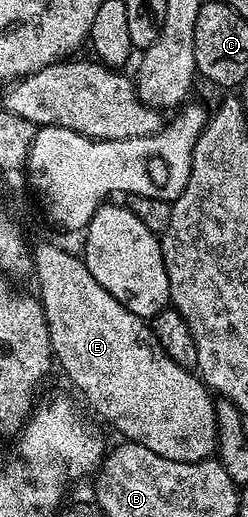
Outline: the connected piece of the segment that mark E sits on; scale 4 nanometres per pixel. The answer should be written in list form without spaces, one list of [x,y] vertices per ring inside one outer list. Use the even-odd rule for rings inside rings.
[[[47,242],[32,249],[32,269],[33,276],[36,276],[39,284],[39,292],[37,291],[43,312],[46,314],[46,322],[50,330],[51,351],[53,360],[56,365],[63,367],[65,375],[71,379],[71,384],[87,399],[87,404],[100,416],[103,420],[108,420],[117,431],[120,432],[124,441],[132,444],[140,444],[145,446],[145,450],[153,450],[153,454],[161,454],[161,458],[173,458],[173,462],[201,462],[202,460],[210,460],[217,452],[217,414],[215,406],[216,397],[212,390],[207,387],[198,375],[192,369],[177,366],[177,362],[173,362],[173,358],[169,358],[169,354],[165,354],[165,350],[161,346],[161,342],[157,342],[157,338],[152,333],[150,325],[146,319],[133,314],[123,303],[117,302],[115,298],[104,287],[101,286],[93,274],[89,273],[88,266],[84,263],[82,257],[79,257],[63,250],[59,246],[49,244]]]

